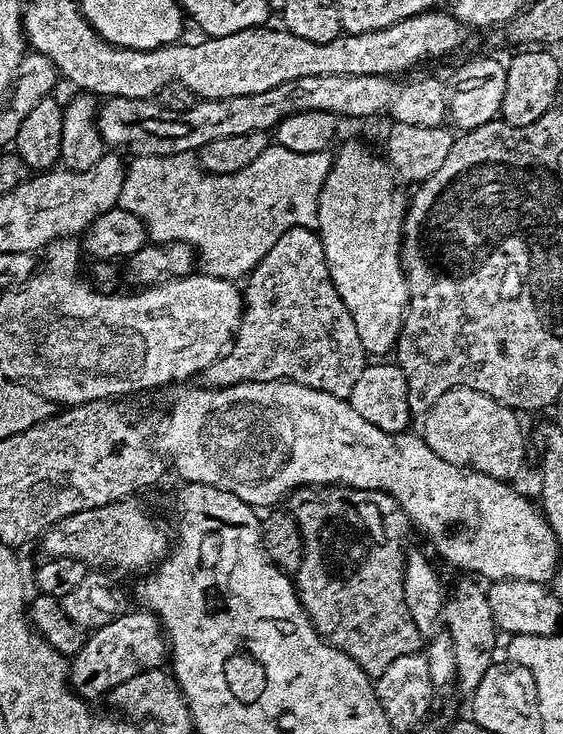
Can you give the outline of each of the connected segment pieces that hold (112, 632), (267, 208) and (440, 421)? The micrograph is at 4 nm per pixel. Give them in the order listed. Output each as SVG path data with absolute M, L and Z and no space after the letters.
M139 610L140 612L125 611L114 622L110 622L106 626L95 629L85 639L84 645L75 656L71 657L68 665L68 683L74 689L76 695L84 697L85 701L93 702L99 698L107 697L118 686L122 686L122 682L126 682L126 678L134 678L134 674L145 672L151 668L164 668L166 661L170 656L170 645L165 637L164 630L160 626L160 620L154 613L147 610Z
M279 146L265 147L250 166L232 173L236 180L226 180L222 174L205 174L203 171L196 175L196 192L192 196L168 196L168 208L160 212L160 216L148 216L144 223L156 220L155 231L161 233L169 241L183 241L198 253L198 264L202 267L203 275L216 276L219 280L233 282L247 277L248 273L256 267L263 256L274 246L274 242L291 228L312 228L317 223L317 214L312 208L304 208L300 200L296 200L296 192L300 192L300 176L296 176L296 168L304 164L304 160L312 160L312 154L298 154Z
M455 388L442 394L442 398L438 398L438 402L434 402L434 406L423 413L422 437L430 450L446 462L508 482L513 479L511 476L519 474L520 467L524 464L524 432L516 419L517 413L505 404L499 404L493 396L482 394L476 388Z

